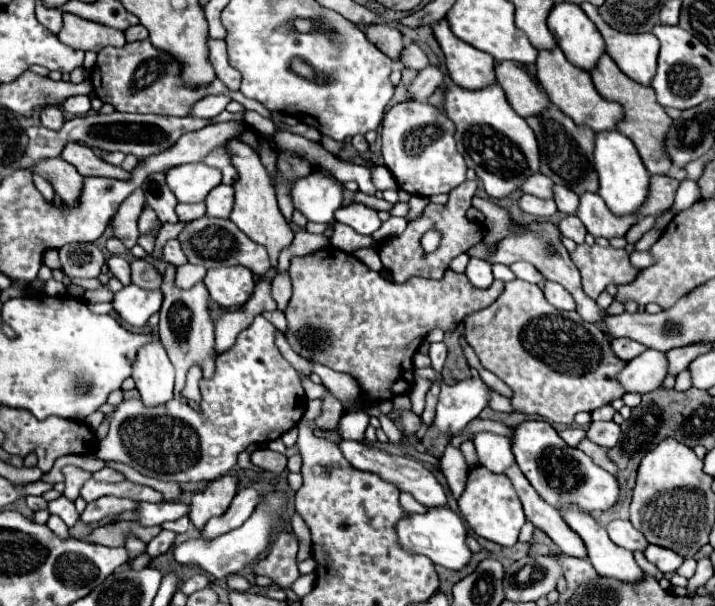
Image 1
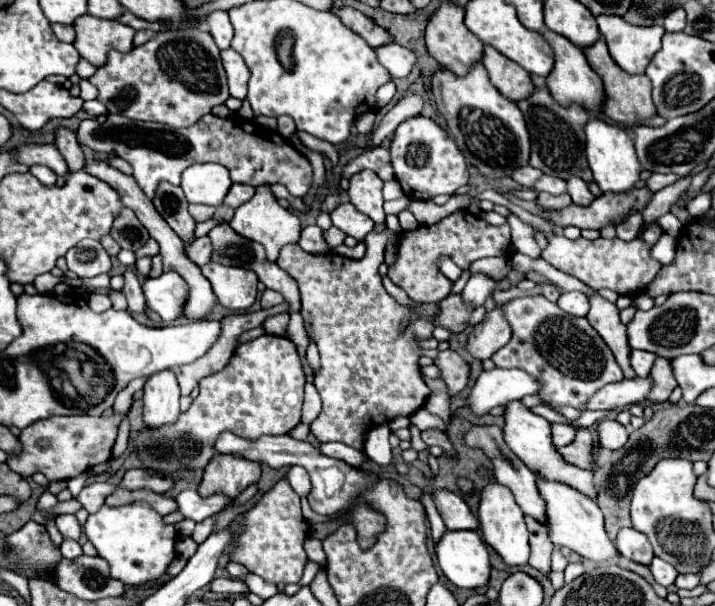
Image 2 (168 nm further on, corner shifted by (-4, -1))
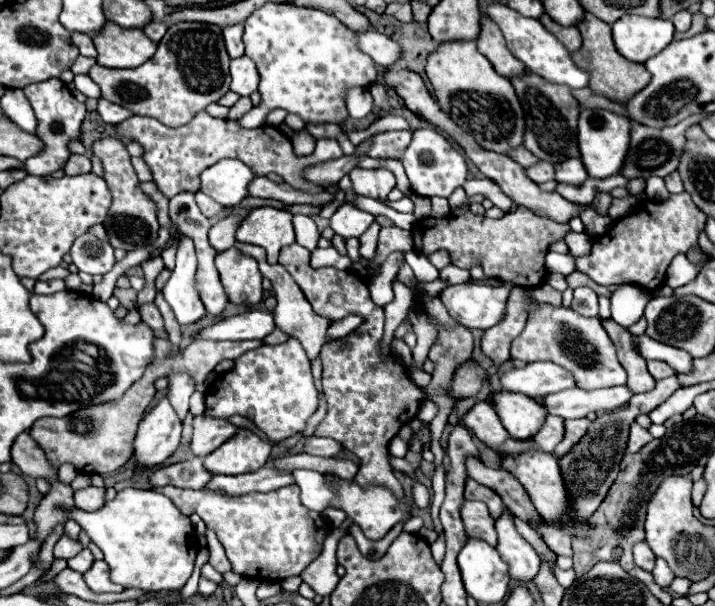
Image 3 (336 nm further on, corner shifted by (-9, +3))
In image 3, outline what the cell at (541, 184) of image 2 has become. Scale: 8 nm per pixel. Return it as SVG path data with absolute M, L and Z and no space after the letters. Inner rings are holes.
M538 161L536 167L528 167L526 169L526 175L534 181L534 183L546 183L550 179L554 179L554 167L552 163L544 163L544 161Z

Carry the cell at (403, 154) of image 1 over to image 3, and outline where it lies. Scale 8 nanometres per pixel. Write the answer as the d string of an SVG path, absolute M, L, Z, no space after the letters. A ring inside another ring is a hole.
M416 129L412 143L406 147L402 155L402 163L406 169L406 175L410 179L412 191L422 195L422 197L450 197L450 193L466 181L468 167L466 167L466 157L460 155L452 143L440 135L434 129Z

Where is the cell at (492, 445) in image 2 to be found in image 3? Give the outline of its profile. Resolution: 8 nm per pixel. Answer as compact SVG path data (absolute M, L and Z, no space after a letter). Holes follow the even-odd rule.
M478 401L464 417L462 417L462 425L472 431L484 445L488 447L496 447L502 445L508 439L506 429L502 427L498 415L494 413L492 405L486 401Z

